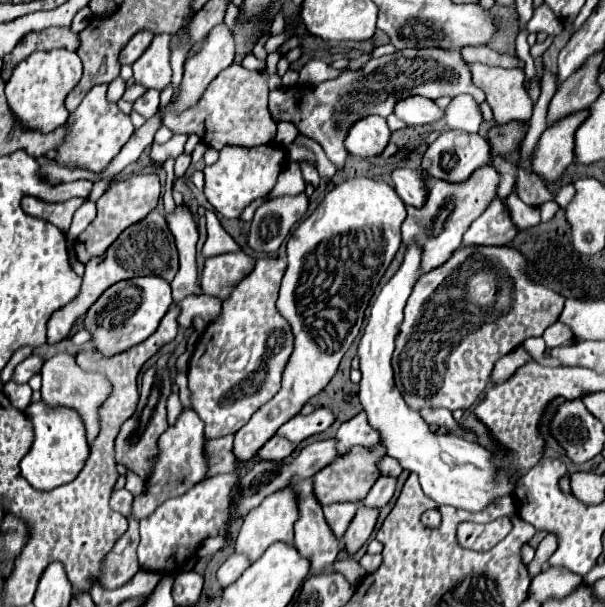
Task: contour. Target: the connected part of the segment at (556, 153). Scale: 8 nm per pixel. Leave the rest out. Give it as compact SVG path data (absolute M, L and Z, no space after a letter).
M588 109L552 123L542 133L538 149L534 153L532 171L538 173L544 181L558 179L574 161L574 133L584 117L588 117Z

